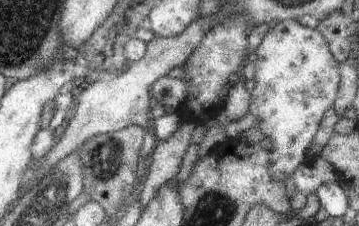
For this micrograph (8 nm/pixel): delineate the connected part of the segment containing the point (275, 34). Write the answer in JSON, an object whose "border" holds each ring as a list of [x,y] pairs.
{"border":[[[298,19],[278,22],[274,28],[269,29],[255,52],[255,86],[251,92],[249,112],[259,118],[260,124],[255,125],[262,130],[265,137],[272,140],[273,147],[269,151],[270,174],[273,179],[284,182],[287,176],[292,175],[308,159],[308,150],[316,136],[322,115],[333,108],[341,79],[338,68],[340,62],[333,57],[323,34],[316,28],[302,25]]]}

